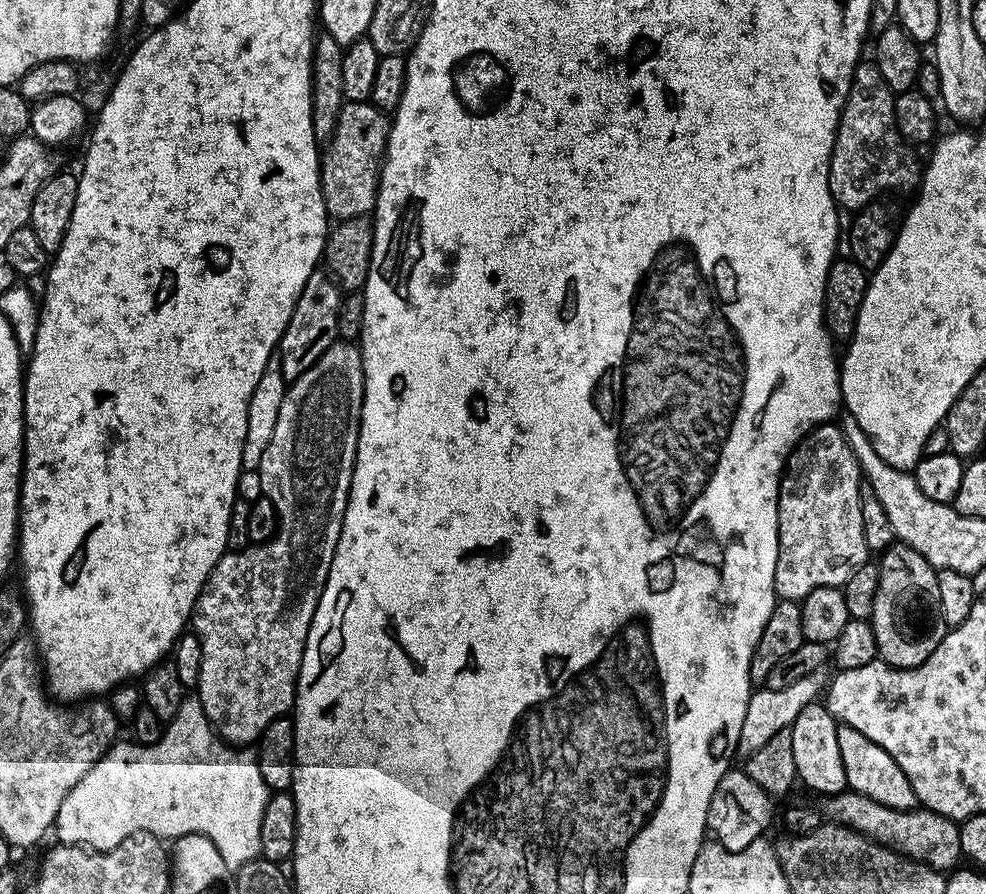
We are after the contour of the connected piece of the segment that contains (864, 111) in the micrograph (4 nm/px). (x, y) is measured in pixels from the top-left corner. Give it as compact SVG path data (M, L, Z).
M875 62L856 65L828 163L828 189L841 209L859 210L881 194L892 194L895 188L908 188L912 183L913 187L917 183L918 164L916 168L913 149L896 128L895 101Z

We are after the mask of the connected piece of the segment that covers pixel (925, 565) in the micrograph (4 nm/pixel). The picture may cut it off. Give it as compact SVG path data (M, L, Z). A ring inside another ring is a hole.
M899 542L879 553L878 565L880 577L871 617L874 638L878 638L878 657L891 668L922 666L938 650L938 642L949 629L938 602L937 569L918 550Z

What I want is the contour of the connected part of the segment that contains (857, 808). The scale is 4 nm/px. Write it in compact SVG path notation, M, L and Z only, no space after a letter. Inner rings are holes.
M845 790L839 792L836 796L827 797L823 803L823 815L829 821L845 828L852 828L863 836L867 836L869 840L884 845L885 848L895 848L900 855L917 860L920 864L928 864L932 868L948 874L959 865L956 863L962 860L960 824L951 820L949 816L929 812L923 806L906 812L894 810L882 802L874 802L874 798L866 798L851 790Z

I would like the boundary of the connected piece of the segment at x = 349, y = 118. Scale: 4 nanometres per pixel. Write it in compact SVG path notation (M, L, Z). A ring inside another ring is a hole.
M350 100L342 106L332 139L327 141L320 157L320 189L333 221L366 216L375 209L389 127L389 117L368 100Z

